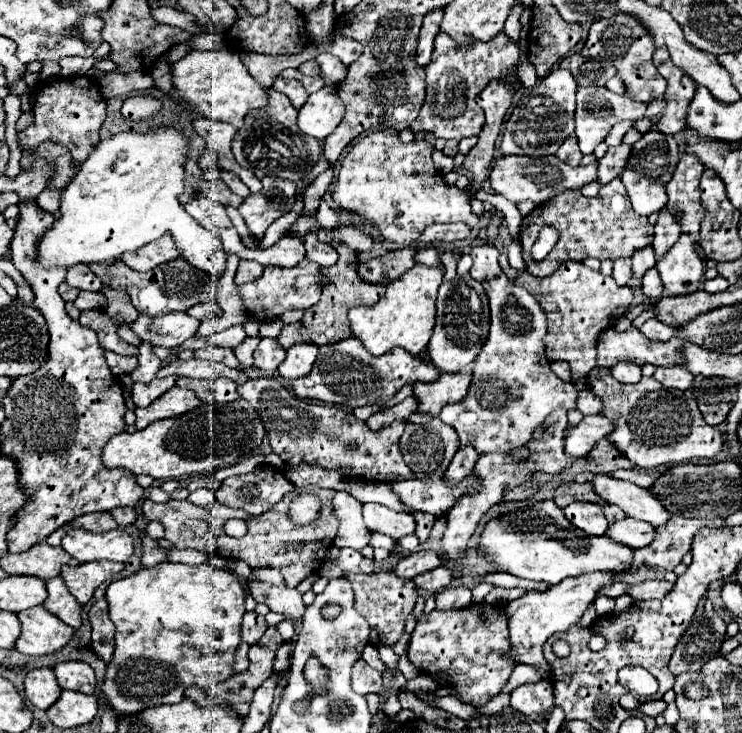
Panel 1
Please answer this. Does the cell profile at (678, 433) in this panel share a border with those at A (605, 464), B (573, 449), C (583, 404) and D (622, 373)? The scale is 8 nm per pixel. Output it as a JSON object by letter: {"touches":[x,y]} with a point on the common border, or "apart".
{"A":{"touches":[620,452]},"B":{"touches":[610,421]},"C":{"touches":[599,398]},"D":{"touches":[623,382]}}

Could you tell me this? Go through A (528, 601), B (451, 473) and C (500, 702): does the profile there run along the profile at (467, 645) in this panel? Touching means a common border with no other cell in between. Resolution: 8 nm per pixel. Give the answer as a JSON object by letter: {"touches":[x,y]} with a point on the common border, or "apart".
{"A":{"touches":[509,637]},"B":"apart","C":{"touches":[488,700]}}

